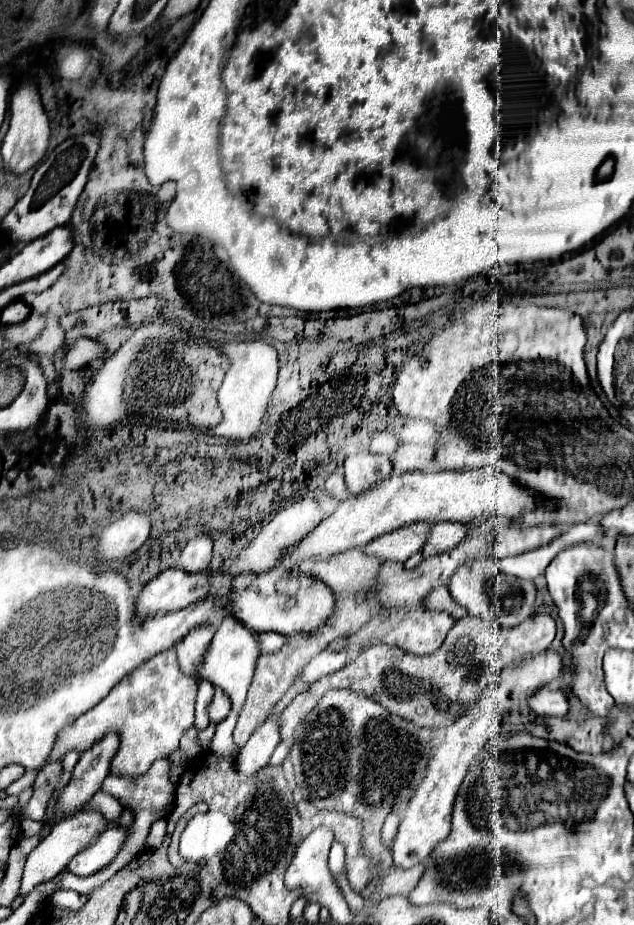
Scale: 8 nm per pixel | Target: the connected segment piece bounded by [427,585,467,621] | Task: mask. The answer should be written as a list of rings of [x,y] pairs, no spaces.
[[[439,585],[439,587],[435,587],[435,589],[429,593],[429,597],[427,597],[427,607],[433,609],[433,611],[445,611],[445,613],[449,613],[455,621],[461,619],[461,617],[467,613],[461,605],[457,605],[457,603],[451,599],[451,595],[449,595],[449,591],[447,591],[445,585]]]

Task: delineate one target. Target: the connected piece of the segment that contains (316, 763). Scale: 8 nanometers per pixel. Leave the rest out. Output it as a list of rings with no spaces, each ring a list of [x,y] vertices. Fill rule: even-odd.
[[[333,689],[333,691],[327,691],[327,693],[325,693],[325,697],[319,701],[319,705],[301,721],[299,729],[295,731],[295,737],[297,737],[297,739],[295,739],[293,747],[291,747],[291,763],[293,763],[293,767],[295,767],[295,779],[297,779],[297,783],[305,783],[305,781],[307,781],[307,787],[317,789],[315,795],[313,795],[313,801],[319,801],[319,803],[321,803],[321,805],[319,805],[321,809],[341,811],[341,813],[345,813],[345,815],[353,815],[353,817],[361,819],[361,823],[363,823],[363,841],[361,841],[363,853],[365,853],[367,857],[371,857],[373,861],[381,861],[381,859],[385,859],[385,855],[383,855],[383,847],[381,847],[381,841],[379,841],[379,831],[381,831],[381,827],[383,827],[385,817],[391,813],[399,791],[401,791],[407,783],[413,783],[413,779],[415,779],[415,769],[417,769],[417,767],[419,767],[419,781],[423,779],[423,773],[425,773],[425,767],[427,767],[427,759],[429,759],[429,751],[431,751],[431,735],[433,735],[431,731],[421,729],[421,727],[417,727],[415,723],[407,721],[407,719],[401,719],[401,717],[397,717],[397,715],[391,715],[391,713],[389,713],[387,709],[383,709],[377,701],[373,701],[373,699],[369,699],[369,697],[361,695],[361,693],[355,693],[355,691],[351,691],[351,689]]]

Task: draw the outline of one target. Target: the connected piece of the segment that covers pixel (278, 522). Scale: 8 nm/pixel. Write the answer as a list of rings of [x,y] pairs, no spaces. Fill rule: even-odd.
[[[301,499],[289,507],[285,507],[283,511],[279,511],[263,529],[261,533],[241,551],[239,561],[237,561],[237,573],[263,573],[269,571],[271,567],[277,565],[279,555],[289,549],[291,545],[295,545],[297,541],[301,541],[307,533],[311,533],[311,529],[315,529],[319,525],[319,521],[325,519],[323,513],[323,505],[317,499]]]

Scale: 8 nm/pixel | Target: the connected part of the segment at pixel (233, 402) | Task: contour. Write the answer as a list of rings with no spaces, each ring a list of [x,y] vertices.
[[[261,339],[243,341],[243,343],[227,343],[227,345],[223,345],[223,351],[231,359],[231,367],[225,373],[223,385],[217,393],[217,401],[223,411],[223,421],[215,429],[211,429],[211,433],[229,437],[235,441],[251,439],[263,423],[263,417],[265,417],[267,405],[269,405],[269,397],[277,383],[277,373],[279,373],[277,351],[273,345],[267,345]]]

